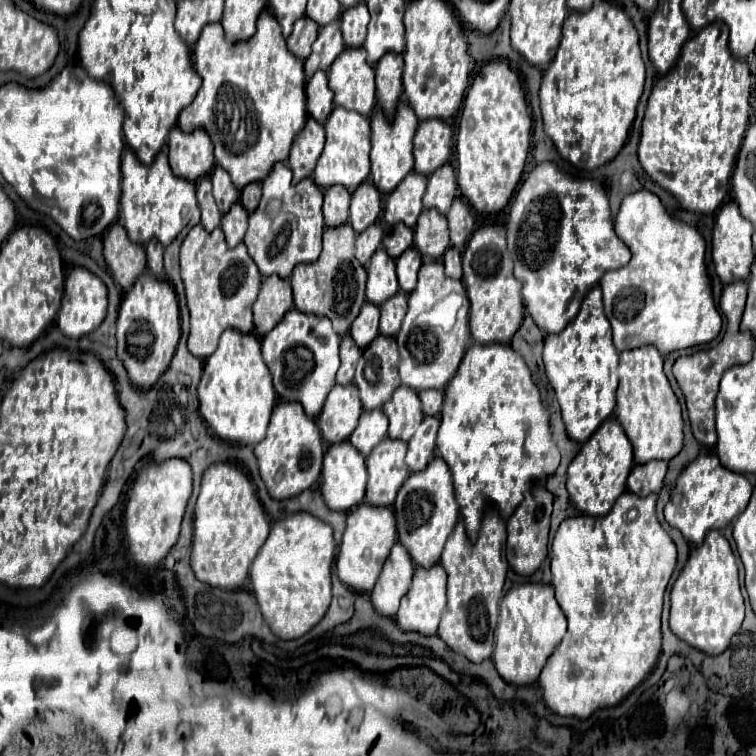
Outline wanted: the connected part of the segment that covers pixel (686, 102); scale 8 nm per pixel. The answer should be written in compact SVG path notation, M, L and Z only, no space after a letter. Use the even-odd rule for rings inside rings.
M715 21L697 31L683 45L683 53L677 59L677 65L655 83L643 119L643 131L639 141L639 163L655 183L667 189L681 203L683 209L695 213L715 213L717 207L723 203L729 189L729 177L733 173L733 165L749 123L749 111L751 111L749 99L751 99L749 65L747 61L737 61L737 57L729 53L727 25L723 21Z

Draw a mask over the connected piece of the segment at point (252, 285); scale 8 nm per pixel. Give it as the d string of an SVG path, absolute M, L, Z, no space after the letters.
M201 223L191 227L181 245L181 277L191 311L189 351L193 355L207 359L215 351L221 333L229 327L243 333L253 331L251 307L261 289L261 273L257 273L257 265L249 261L243 243L231 249L225 245L221 227L213 231L207 231Z

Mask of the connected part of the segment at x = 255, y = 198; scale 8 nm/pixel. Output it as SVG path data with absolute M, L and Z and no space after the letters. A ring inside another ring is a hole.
M249 183L247 187L241 189L241 205L243 205L249 213L257 209L259 201L261 201L261 187L259 187L259 183Z

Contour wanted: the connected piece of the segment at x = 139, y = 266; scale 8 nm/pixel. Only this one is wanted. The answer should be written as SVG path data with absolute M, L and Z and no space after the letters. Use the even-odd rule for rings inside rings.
M117 221L103 235L105 261L115 277L115 281L127 291L135 277L139 277L147 267L147 255L143 245L133 243L125 227Z

